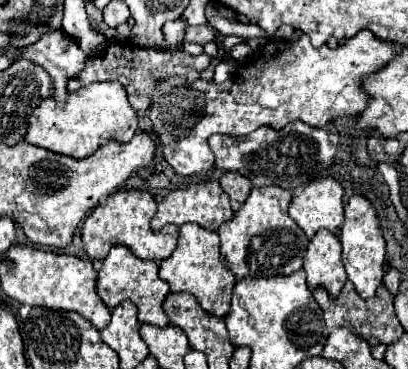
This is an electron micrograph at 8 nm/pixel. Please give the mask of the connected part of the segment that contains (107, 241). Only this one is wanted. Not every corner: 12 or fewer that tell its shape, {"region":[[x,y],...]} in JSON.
{"region":[[117,190],[85,218],[85,252],[103,260],[125,244],[159,262],[179,228],[153,232],[157,204],[147,190]]}

